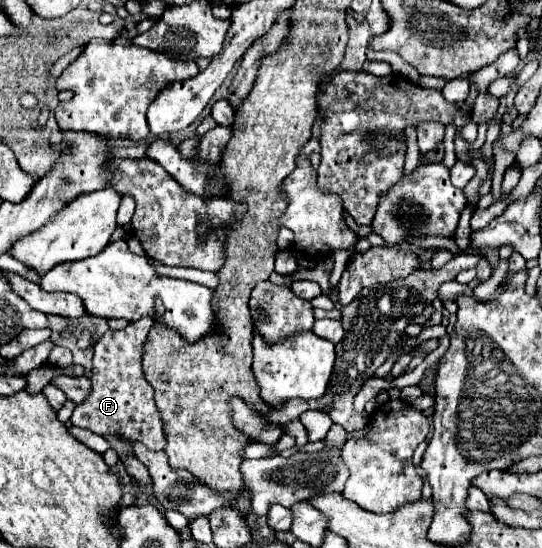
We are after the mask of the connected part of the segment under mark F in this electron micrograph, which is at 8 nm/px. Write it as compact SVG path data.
M150 317L128 323L122 331L104 333L94 345L94 365L92 365L92 389L90 395L76 405L72 413L72 425L88 429L96 435L114 435L126 443L142 443L152 451L164 449L162 419L154 403L154 389L144 379L142 353L144 341L152 327Z

